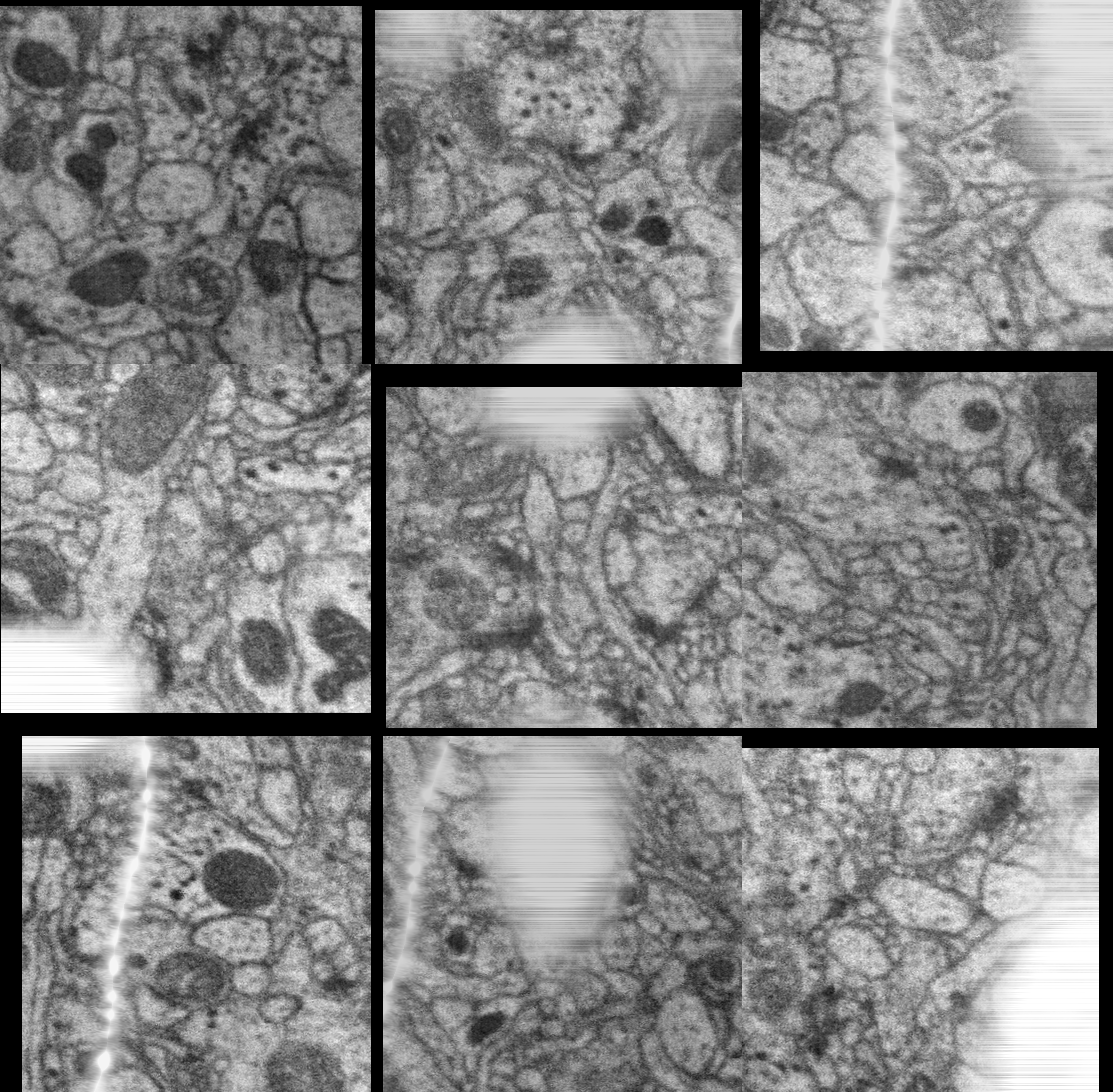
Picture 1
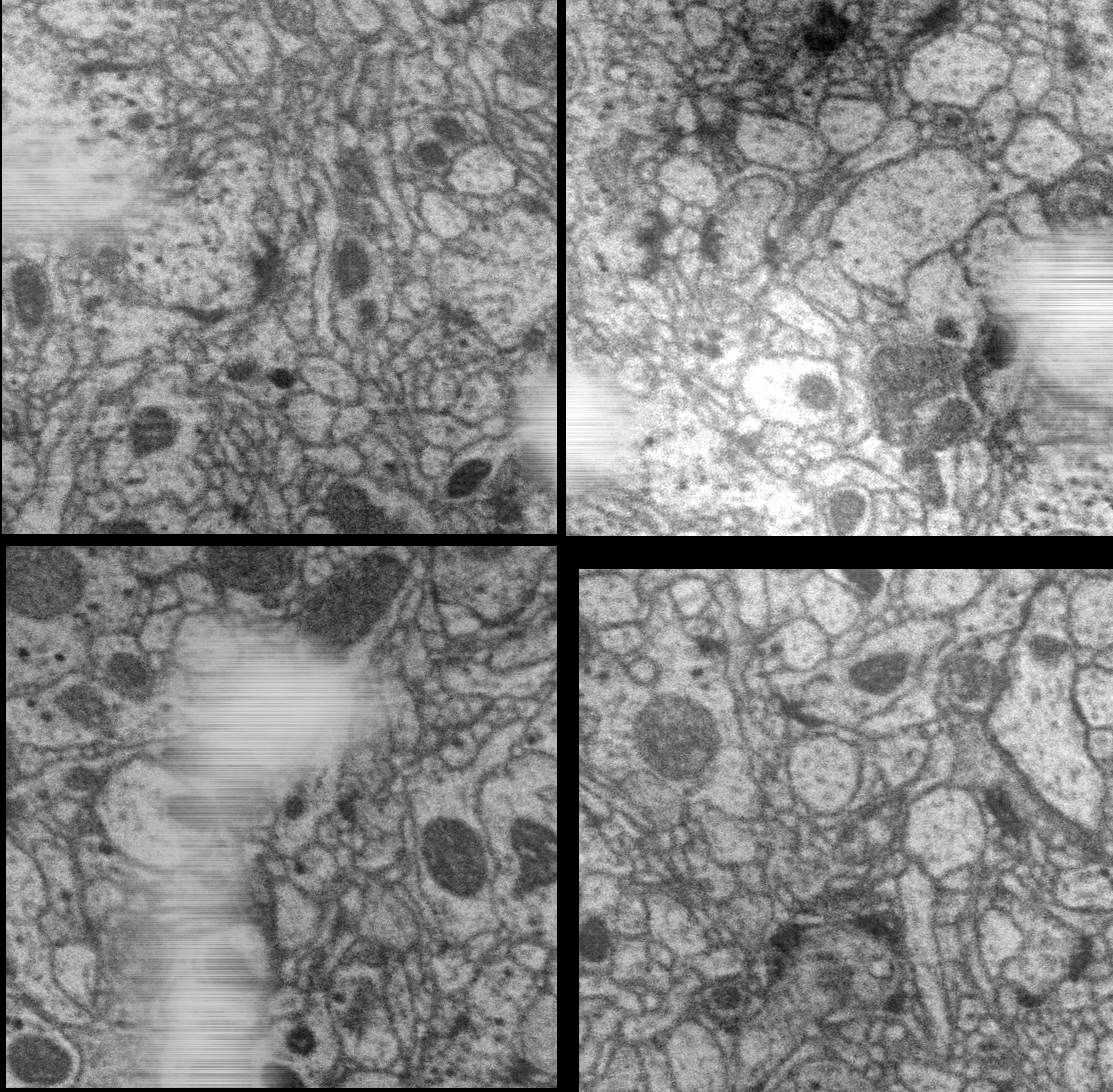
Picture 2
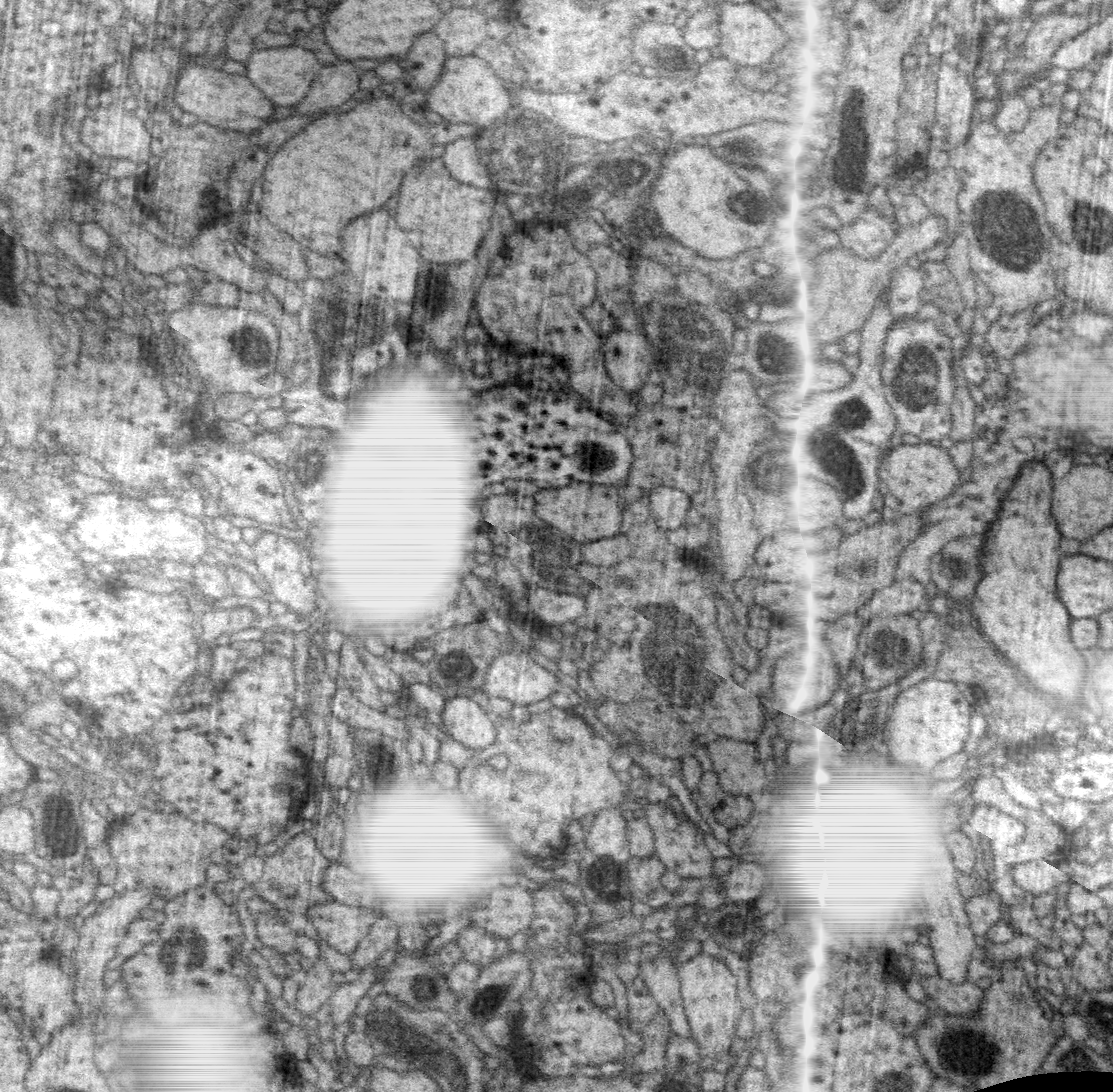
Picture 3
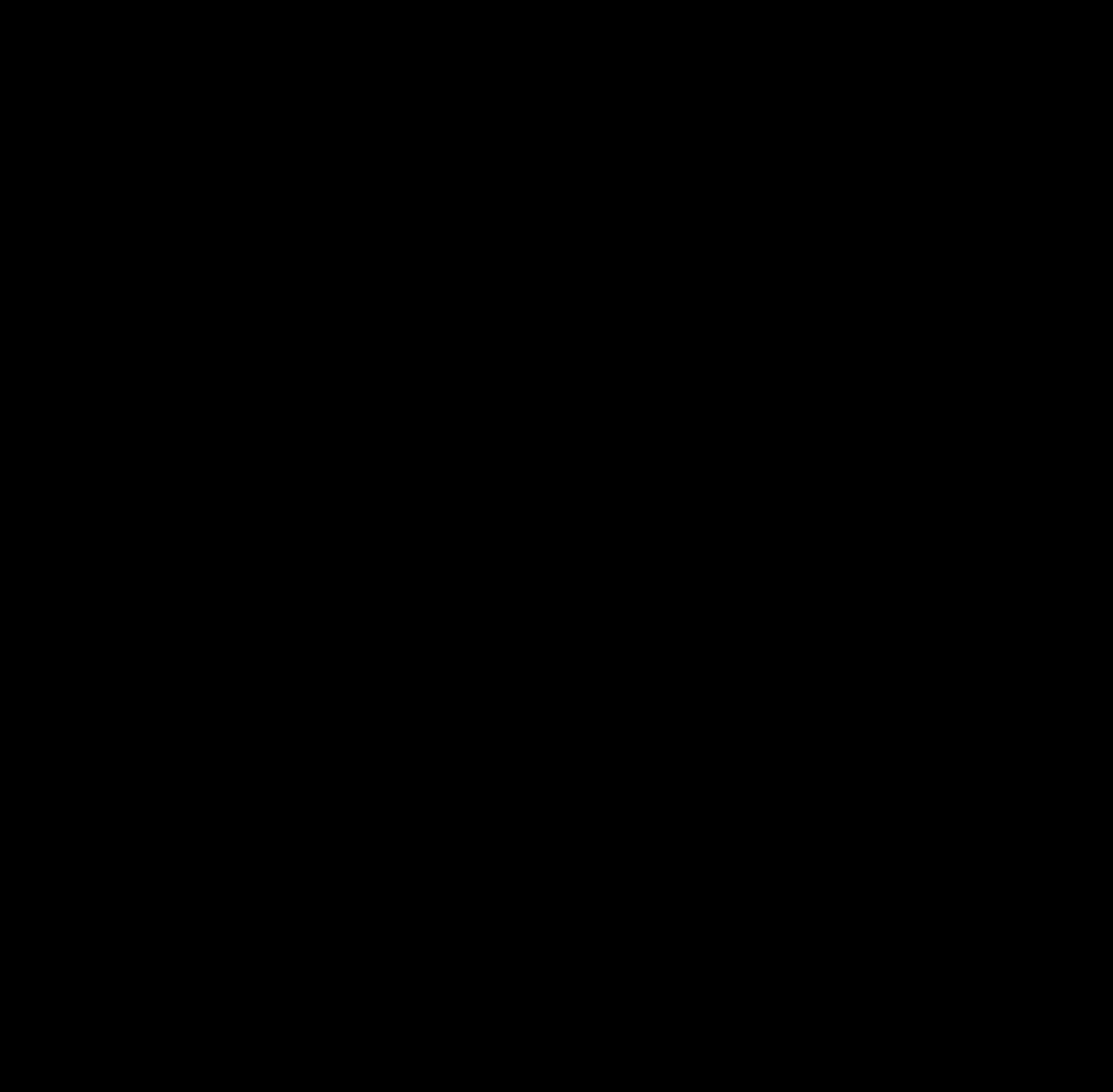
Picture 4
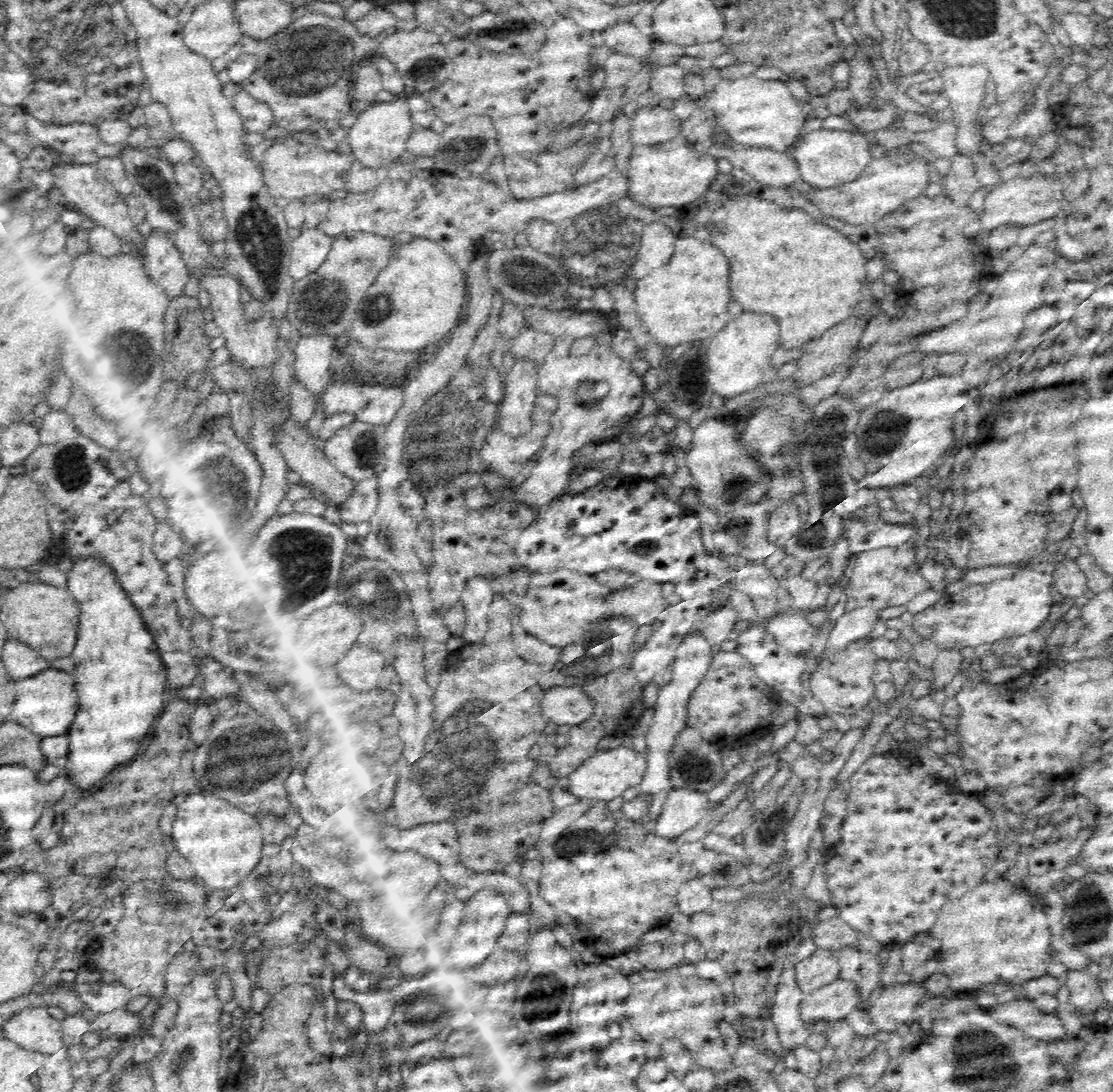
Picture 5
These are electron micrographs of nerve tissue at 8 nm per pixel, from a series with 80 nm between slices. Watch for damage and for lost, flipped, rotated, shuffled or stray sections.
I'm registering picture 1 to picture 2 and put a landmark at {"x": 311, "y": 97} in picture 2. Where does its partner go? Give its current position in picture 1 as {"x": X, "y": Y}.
{"x": 1035, "y": 673}

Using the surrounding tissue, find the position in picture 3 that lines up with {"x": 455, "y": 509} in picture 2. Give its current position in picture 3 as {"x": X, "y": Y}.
{"x": 489, "y": 1020}

